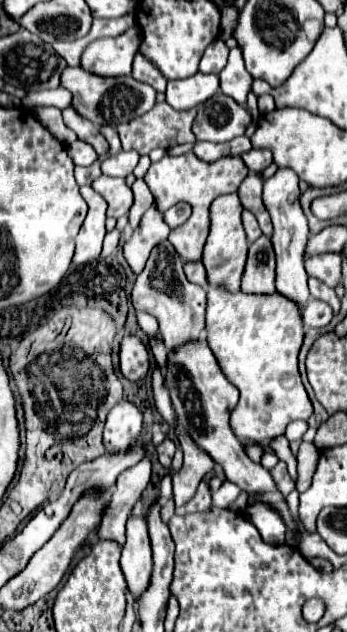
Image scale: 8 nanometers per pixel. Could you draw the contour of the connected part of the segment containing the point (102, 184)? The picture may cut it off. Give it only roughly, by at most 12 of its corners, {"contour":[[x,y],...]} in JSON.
{"contour":[[100,176],[92,188],[108,202],[108,216],[120,218],[132,206],[124,178]]}

